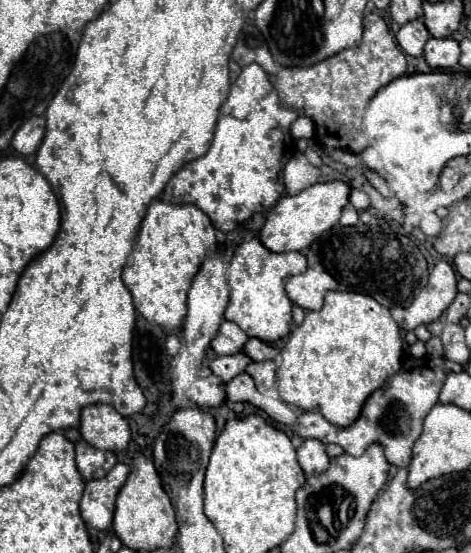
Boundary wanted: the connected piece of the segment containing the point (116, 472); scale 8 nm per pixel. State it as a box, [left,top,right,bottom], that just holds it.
[80,462,130,530]

